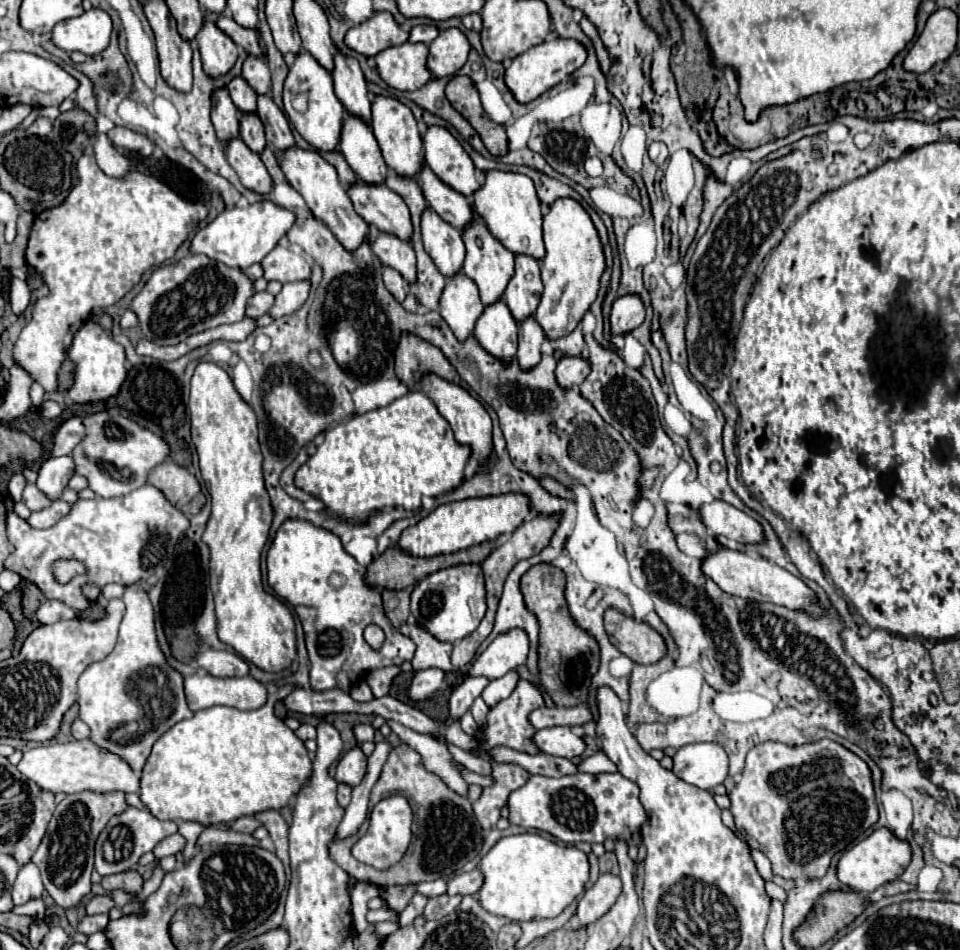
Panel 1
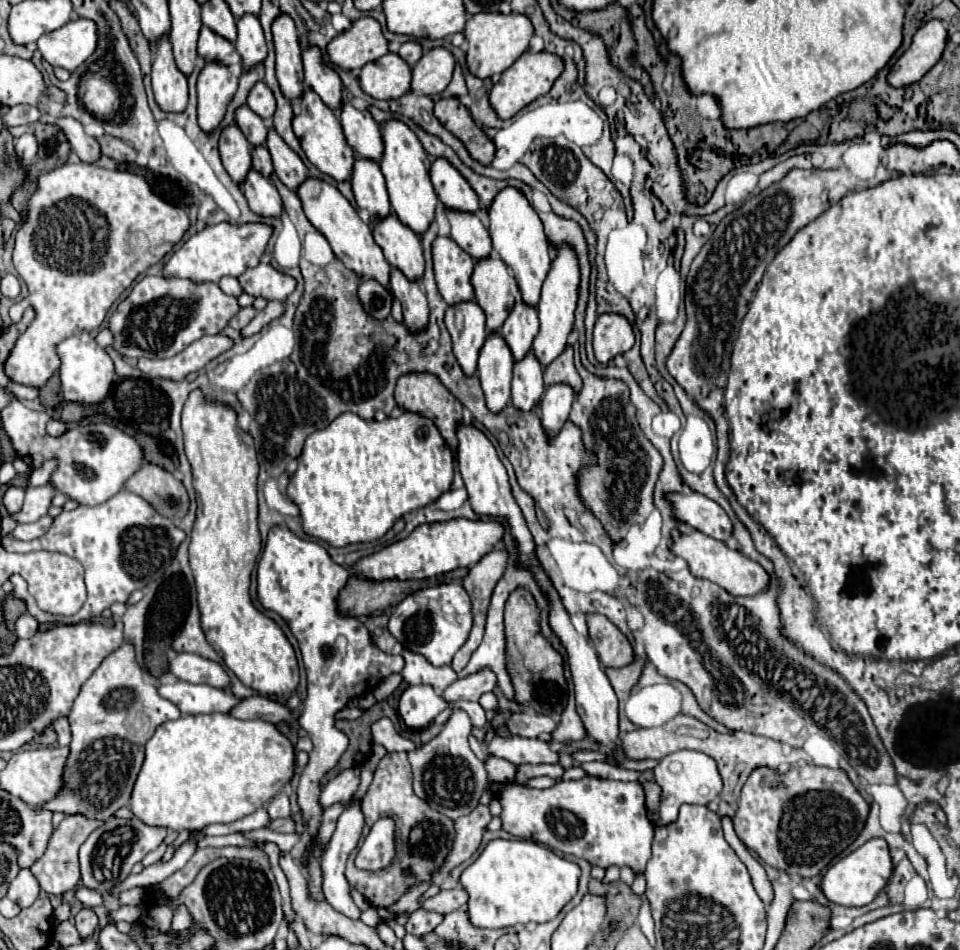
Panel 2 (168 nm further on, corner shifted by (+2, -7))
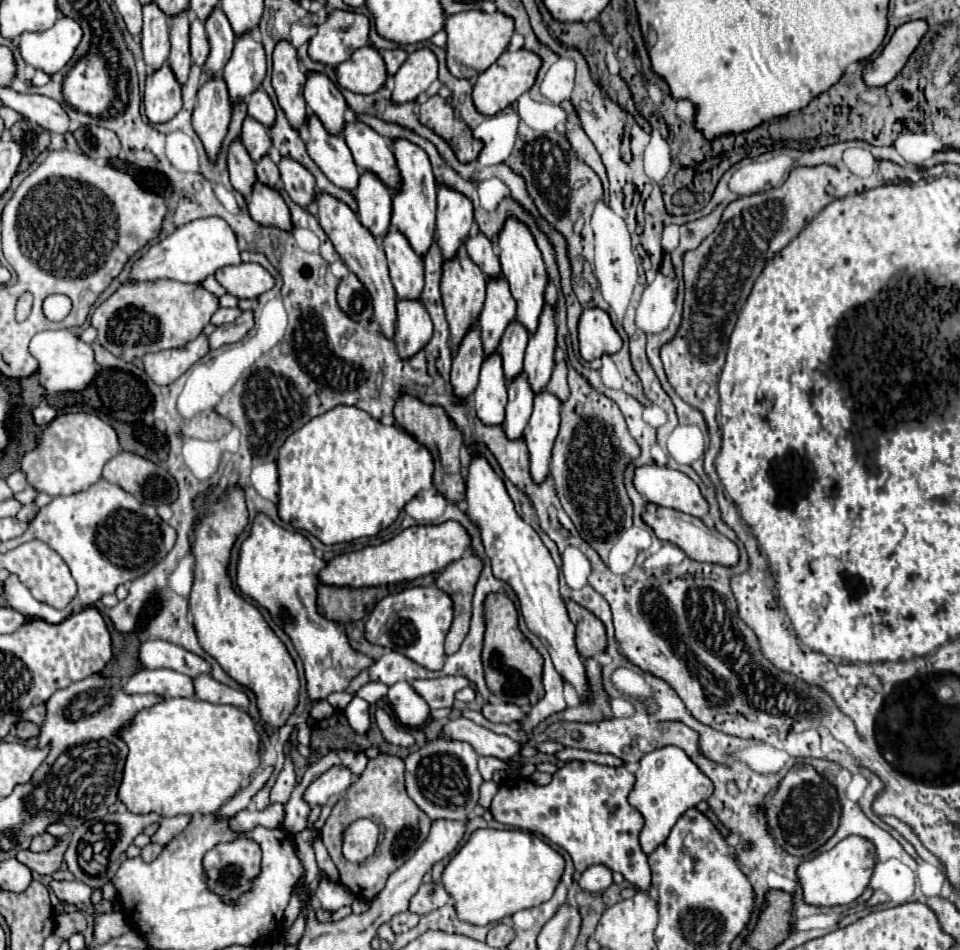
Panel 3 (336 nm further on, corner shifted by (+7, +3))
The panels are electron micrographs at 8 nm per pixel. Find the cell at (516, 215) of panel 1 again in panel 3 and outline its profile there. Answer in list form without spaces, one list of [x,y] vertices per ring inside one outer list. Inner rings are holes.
[[[506,216],[506,222],[496,238],[496,244],[500,248],[500,264],[502,264],[502,274],[510,284],[510,292],[518,304],[518,314],[516,320],[528,328],[528,332],[532,334],[538,326],[538,316],[542,312],[544,306],[544,288],[548,282],[548,274],[546,274],[546,266],[542,260],[542,254],[536,246],[534,234],[530,232],[530,228],[518,220],[516,216]]]

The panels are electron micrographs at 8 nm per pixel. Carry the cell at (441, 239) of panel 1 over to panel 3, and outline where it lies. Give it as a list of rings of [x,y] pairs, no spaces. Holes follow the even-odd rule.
[[[458,252],[458,258],[454,258],[454,262],[442,262],[440,290],[442,290],[442,302],[444,302],[446,318],[448,318],[448,324],[450,324],[450,332],[452,332],[452,338],[454,338],[452,352],[456,352],[462,336],[478,320],[478,314],[482,310],[484,294],[486,294],[486,276],[482,274],[482,270],[478,270],[478,266],[474,266],[474,262],[468,256],[462,256]]]

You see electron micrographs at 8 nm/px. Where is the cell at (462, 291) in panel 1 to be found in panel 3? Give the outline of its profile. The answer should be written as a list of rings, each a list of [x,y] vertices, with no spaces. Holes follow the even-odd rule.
[[[474,324],[474,330],[462,338],[462,346],[458,346],[458,354],[452,362],[452,386],[454,394],[458,398],[470,396],[478,384],[478,372],[484,360],[482,350],[482,338],[480,338],[480,326]]]

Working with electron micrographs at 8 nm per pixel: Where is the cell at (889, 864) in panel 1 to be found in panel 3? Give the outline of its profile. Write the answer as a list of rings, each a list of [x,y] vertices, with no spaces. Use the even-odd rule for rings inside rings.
[[[848,836],[832,850],[822,852],[798,866],[798,880],[804,890],[804,900],[816,906],[850,904],[868,888],[874,866],[876,866],[876,848],[872,840],[862,836]]]

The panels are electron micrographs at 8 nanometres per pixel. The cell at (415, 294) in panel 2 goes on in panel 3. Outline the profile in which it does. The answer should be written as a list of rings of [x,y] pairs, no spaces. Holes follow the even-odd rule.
[[[398,300],[396,346],[400,358],[414,356],[432,336],[432,320],[420,300]]]

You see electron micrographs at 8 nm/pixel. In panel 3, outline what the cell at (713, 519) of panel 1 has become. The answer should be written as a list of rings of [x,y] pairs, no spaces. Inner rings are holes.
[[[642,466],[634,472],[636,490],[652,504],[704,518],[708,502],[698,484],[668,466]]]

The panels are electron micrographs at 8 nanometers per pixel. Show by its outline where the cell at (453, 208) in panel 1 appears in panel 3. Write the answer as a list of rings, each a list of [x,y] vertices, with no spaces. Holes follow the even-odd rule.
[[[482,232],[470,234],[470,238],[466,238],[466,242],[464,242],[464,248],[466,248],[468,256],[472,258],[472,262],[484,274],[488,274],[492,278],[500,276],[500,262],[498,262],[498,256],[494,254],[494,246],[488,236],[484,236]]]

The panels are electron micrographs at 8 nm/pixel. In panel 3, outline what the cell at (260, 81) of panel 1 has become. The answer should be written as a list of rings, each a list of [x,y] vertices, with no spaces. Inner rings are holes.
[[[262,88],[254,90],[254,94],[250,94],[250,98],[246,98],[246,102],[248,102],[248,116],[252,116],[254,120],[262,122],[264,126],[274,124],[276,112],[274,112],[270,96]]]

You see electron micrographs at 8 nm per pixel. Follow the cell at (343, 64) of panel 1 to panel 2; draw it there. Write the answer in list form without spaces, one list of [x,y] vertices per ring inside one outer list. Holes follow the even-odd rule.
[[[345,100],[339,118],[347,144],[355,150],[355,154],[379,162],[383,158],[383,138],[381,126],[371,118],[371,114],[359,112],[357,108],[351,106],[349,100]]]

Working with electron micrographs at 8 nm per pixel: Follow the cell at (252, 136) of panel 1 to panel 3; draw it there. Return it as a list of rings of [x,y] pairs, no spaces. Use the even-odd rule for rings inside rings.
[[[270,156],[260,158],[260,160],[256,162],[256,176],[258,176],[260,182],[264,182],[264,184],[268,184],[268,186],[272,186],[272,188],[276,188],[278,182],[280,182],[278,166],[270,160]]]

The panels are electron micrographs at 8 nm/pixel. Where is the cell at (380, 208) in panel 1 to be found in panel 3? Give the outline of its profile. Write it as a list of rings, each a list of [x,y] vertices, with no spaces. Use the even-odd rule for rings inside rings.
[[[390,228],[382,238],[382,246],[390,266],[390,278],[398,298],[420,298],[424,288],[424,266],[422,256],[410,250],[404,234]]]

